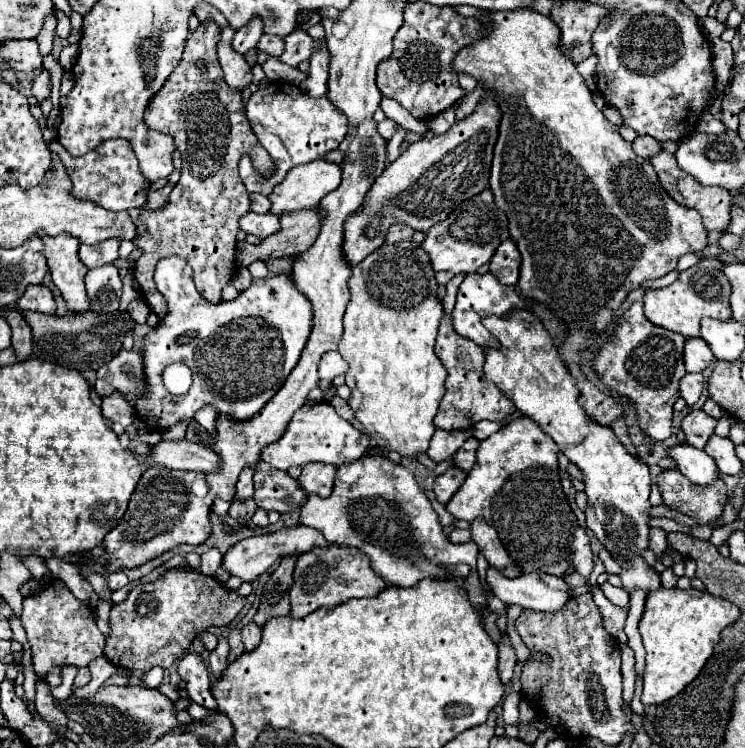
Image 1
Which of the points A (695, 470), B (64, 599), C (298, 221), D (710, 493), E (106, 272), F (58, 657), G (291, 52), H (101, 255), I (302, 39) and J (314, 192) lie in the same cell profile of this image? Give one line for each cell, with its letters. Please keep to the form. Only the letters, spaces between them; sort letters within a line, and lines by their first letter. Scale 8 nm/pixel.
A
B F
C
D
E
G I
H
J

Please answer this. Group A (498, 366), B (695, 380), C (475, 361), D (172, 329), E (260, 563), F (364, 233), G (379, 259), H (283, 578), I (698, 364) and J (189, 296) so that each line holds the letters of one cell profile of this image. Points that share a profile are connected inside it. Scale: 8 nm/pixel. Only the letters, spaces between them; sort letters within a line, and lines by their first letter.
A
B
C
D J
E
F
G
H
I

